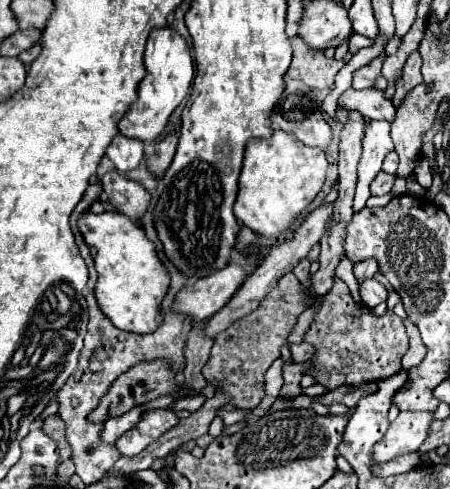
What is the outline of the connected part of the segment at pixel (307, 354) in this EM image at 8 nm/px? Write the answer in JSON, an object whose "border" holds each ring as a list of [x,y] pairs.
{"border":[[[297,343],[297,345],[291,345],[291,355],[293,355],[293,361],[301,363],[301,361],[307,361],[315,355],[315,347],[311,343]]]}

